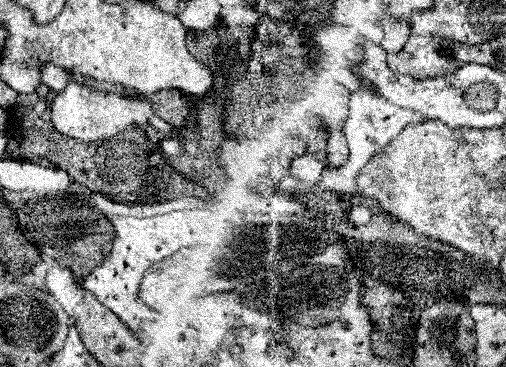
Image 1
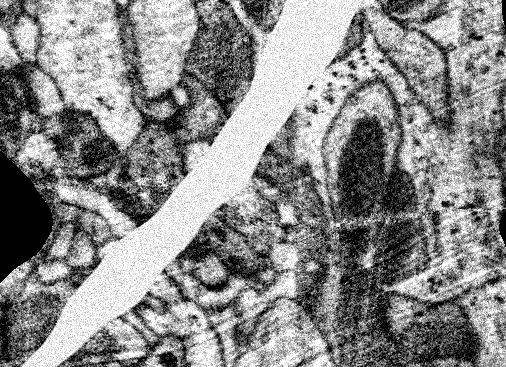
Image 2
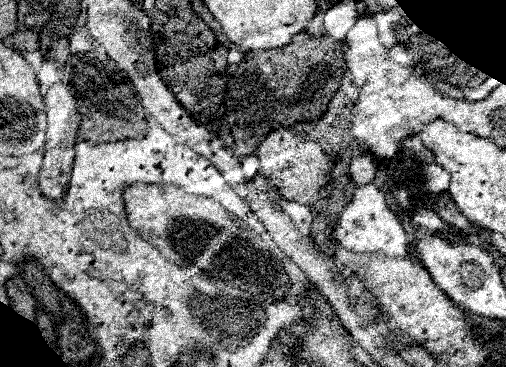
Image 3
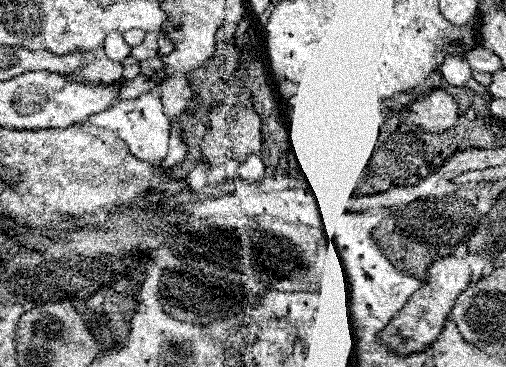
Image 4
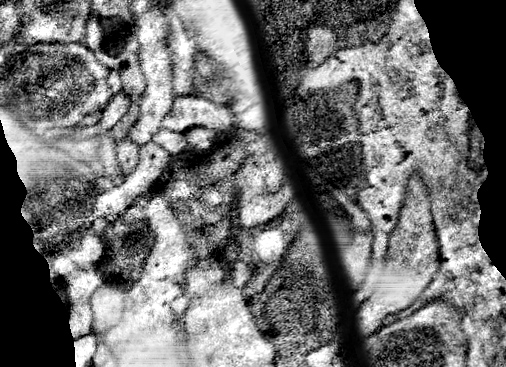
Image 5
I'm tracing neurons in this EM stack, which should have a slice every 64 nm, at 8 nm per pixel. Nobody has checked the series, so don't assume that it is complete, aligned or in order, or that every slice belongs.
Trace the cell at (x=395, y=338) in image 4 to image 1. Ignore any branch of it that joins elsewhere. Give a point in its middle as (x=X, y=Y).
(x=112, y=343)

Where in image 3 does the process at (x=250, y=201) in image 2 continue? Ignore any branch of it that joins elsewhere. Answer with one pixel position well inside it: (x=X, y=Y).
(x=299, y=169)

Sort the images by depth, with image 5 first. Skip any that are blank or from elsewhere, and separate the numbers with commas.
5, 2, 1, 4, 3

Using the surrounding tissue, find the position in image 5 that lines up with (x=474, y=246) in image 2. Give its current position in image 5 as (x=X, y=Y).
(x=414, y=83)

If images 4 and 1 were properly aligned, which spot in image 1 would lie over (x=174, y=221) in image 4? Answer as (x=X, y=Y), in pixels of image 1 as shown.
(x=341, y=216)

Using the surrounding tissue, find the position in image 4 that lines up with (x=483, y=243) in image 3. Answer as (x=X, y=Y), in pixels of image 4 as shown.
(x=42, y=68)

